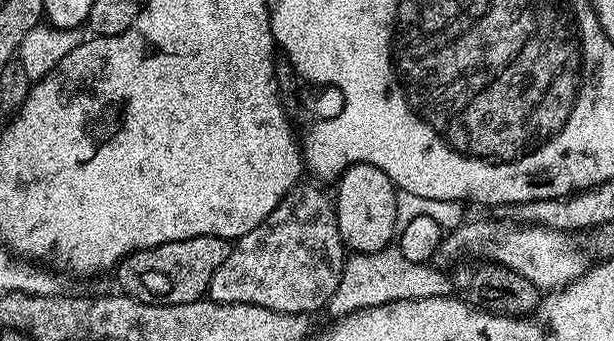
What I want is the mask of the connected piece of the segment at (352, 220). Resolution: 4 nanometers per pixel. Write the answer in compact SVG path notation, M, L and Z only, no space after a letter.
M350 165L341 174L336 185L337 222L341 241L345 246L357 245L355 249L358 254L377 253L386 243L392 242L398 236L399 228L396 225L398 188L386 173L379 171L379 167Z

